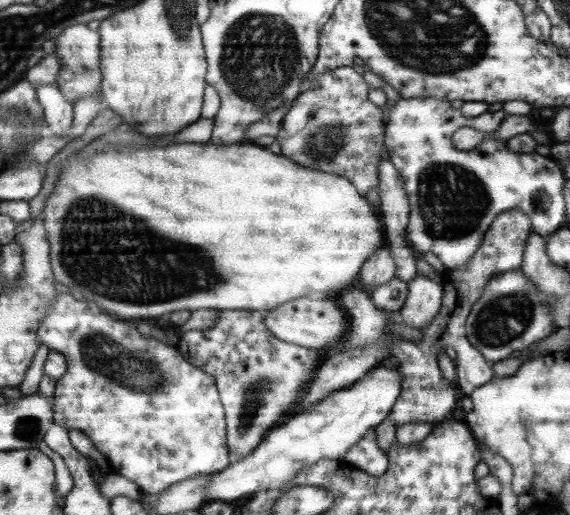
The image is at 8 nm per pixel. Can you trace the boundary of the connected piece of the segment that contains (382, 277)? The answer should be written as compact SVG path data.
M384 245L381 250L371 254L371 258L367 258L357 280L361 281L363 286L371 287L373 290L395 276L396 262L393 260L389 248Z

